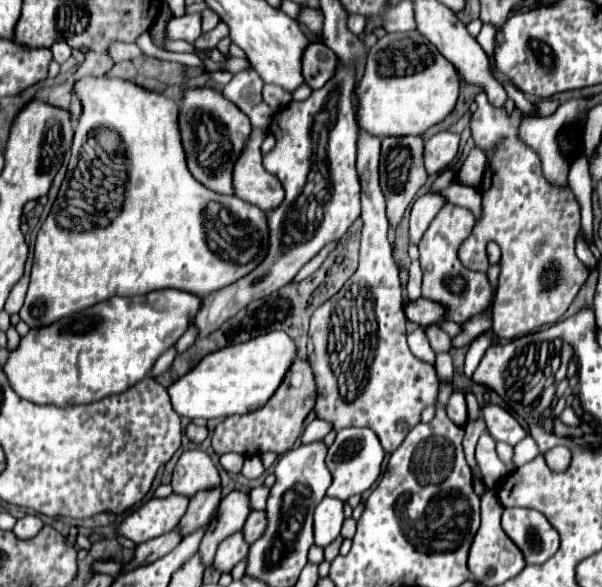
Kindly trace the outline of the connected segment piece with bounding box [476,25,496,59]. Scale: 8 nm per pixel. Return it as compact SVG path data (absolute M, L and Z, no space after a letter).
M484 25L482 31L480 31L480 35L476 37L478 43L482 45L482 49L484 49L492 59L494 59L494 37L496 37L496 31L494 31L492 25Z

